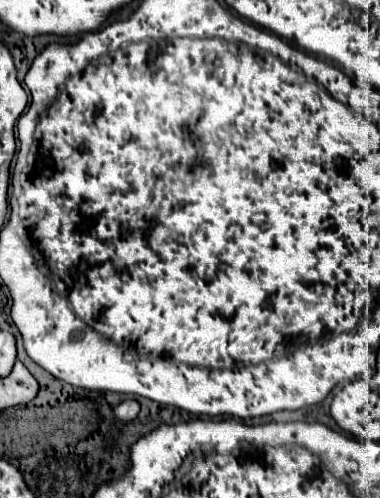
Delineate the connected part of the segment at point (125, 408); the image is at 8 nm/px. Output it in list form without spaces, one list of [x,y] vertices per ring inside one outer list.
[[[128,399],[128,401],[120,403],[120,405],[114,409],[114,413],[116,413],[118,419],[134,419],[134,417],[138,415],[138,411],[140,411],[140,403],[134,401],[134,399]]]

